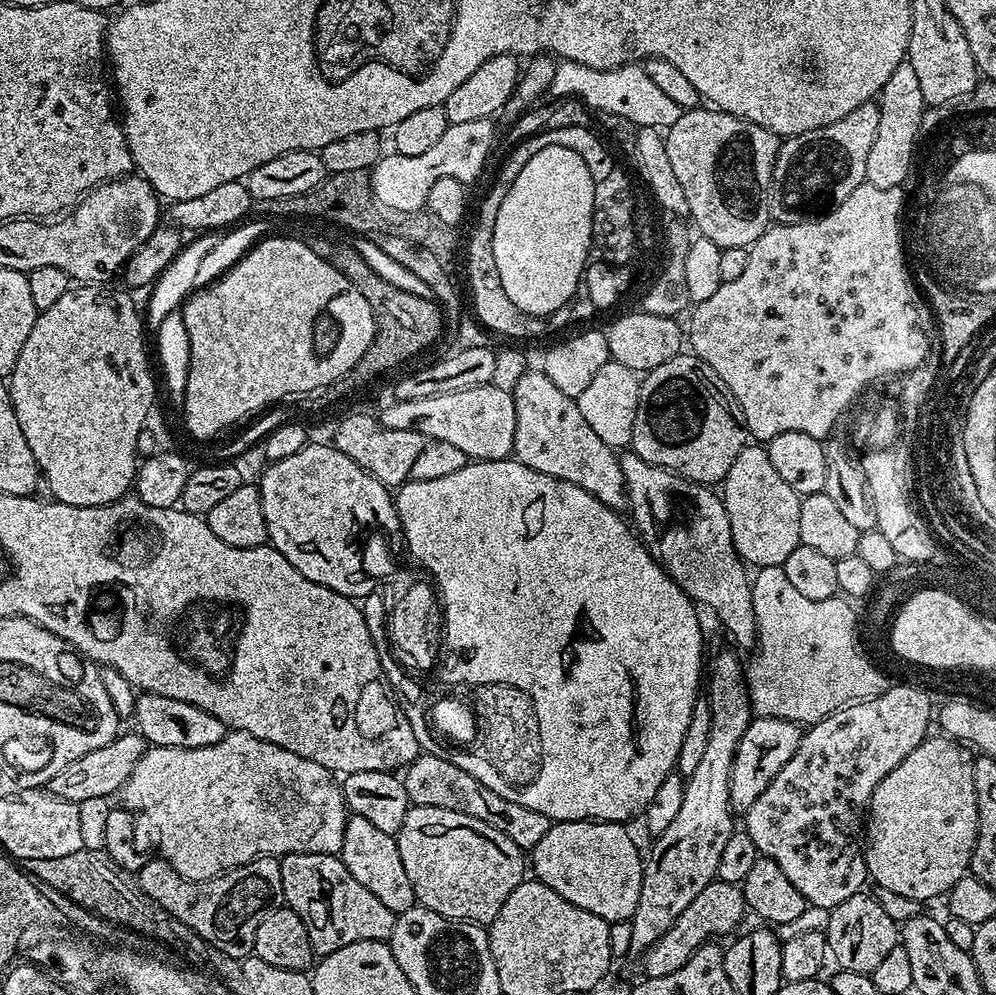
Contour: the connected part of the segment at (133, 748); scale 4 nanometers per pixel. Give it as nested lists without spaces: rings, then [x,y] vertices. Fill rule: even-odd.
[[[135,730],[121,731],[116,739],[98,750],[90,750],[90,754],[82,754],[82,758],[74,758],[70,766],[62,766],[54,778],[46,781],[47,791],[53,792],[58,798],[66,798],[75,804],[86,802],[86,798],[115,797],[123,789],[124,783],[130,778],[134,766],[142,758],[146,750],[146,741]]]

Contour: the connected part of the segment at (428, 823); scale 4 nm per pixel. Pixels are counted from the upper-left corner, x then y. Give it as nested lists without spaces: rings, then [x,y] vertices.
[[[412,806],[406,818],[402,818],[402,826],[395,837],[402,866],[410,878],[410,886],[414,886],[417,901],[434,910],[434,914],[442,914],[451,920],[468,920],[481,926],[491,924],[494,918],[498,918],[502,902],[506,902],[512,891],[526,879],[525,853],[514,846],[506,834],[494,830],[494,826],[486,826],[486,822],[478,822],[478,818],[470,818],[470,814],[438,810],[434,806]]]

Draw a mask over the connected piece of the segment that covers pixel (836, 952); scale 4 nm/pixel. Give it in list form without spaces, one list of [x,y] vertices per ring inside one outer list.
[[[864,890],[857,892],[827,913],[828,951],[831,959],[836,959],[840,963],[837,965],[845,972],[870,974],[874,966],[881,964],[882,958],[886,958],[886,954],[890,954],[890,950],[894,950],[898,943],[897,921],[892,920],[890,914],[882,910],[882,906],[878,906],[875,895],[868,893],[867,896],[866,893]]]

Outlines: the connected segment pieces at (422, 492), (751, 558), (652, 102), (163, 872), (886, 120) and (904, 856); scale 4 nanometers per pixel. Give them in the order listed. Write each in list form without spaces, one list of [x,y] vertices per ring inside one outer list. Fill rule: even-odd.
[[[515,458],[507,460],[477,460],[462,466],[454,474],[446,474],[443,478],[434,478],[430,482],[409,479],[395,489],[394,499],[396,513],[400,519],[400,529],[404,532],[406,552],[409,557],[432,568],[436,576],[440,576],[440,591],[448,596],[448,636],[452,636],[452,652],[456,657],[469,656],[464,664],[465,669],[484,668],[482,679],[513,680],[532,692],[532,700],[536,700],[536,708],[542,713],[542,726],[548,729],[548,756],[544,759],[544,776],[535,786],[515,788],[500,781],[500,776],[484,764],[484,760],[476,760],[476,756],[468,756],[465,752],[445,750],[434,742],[434,734],[424,732],[424,724],[412,720],[412,729],[418,738],[421,749],[438,758],[446,758],[446,762],[454,762],[466,774],[478,778],[482,786],[490,786],[494,794],[502,794],[502,798],[510,798],[510,802],[522,802],[529,810],[538,810],[538,814],[546,814],[553,822],[562,820],[603,820],[605,822],[628,822],[631,816],[639,817],[644,807],[654,798],[662,778],[673,775],[678,762],[678,750],[682,750],[682,738],[686,738],[686,726],[690,726],[690,714],[698,699],[698,688],[702,686],[702,652],[704,650],[704,632],[700,629],[700,616],[694,601],[664,571],[659,560],[653,560],[643,539],[630,527],[629,521],[620,517],[615,508],[608,508],[594,494],[586,494],[582,486],[574,486],[574,482],[562,481],[550,474],[539,473],[530,469]]]
[[[749,442],[730,465],[722,481],[723,488],[726,518],[730,518],[730,534],[740,559],[756,570],[766,566],[782,566],[801,543],[798,510],[802,497],[790,490],[788,483],[778,475],[778,470],[774,470],[767,447]]]
[[[560,60],[554,70],[554,78],[550,82],[548,92],[556,98],[570,96],[578,99],[596,112],[610,111],[619,117],[628,118],[637,129],[667,130],[674,126],[674,122],[678,122],[682,111],[678,102],[670,102],[670,98],[662,94],[658,85],[644,73],[643,67],[632,62],[598,70],[582,66],[573,60]]]
[[[259,856],[257,860],[209,880],[187,880],[163,858],[155,859],[145,859],[139,872],[135,873],[136,884],[146,898],[154,898],[162,910],[178,918],[182,926],[190,926],[200,940],[205,940],[224,956],[241,961],[253,955],[254,930],[258,930],[258,922],[262,922],[269,910],[281,903],[284,894],[282,870],[277,857]]]
[[[907,62],[898,66],[890,78],[884,80],[878,93],[880,117],[878,135],[874,138],[874,147],[866,158],[866,181],[883,188],[898,188],[905,182],[912,168],[912,155],[916,152],[916,139],[920,136],[920,123],[926,120],[926,105],[922,98],[922,86],[914,75],[914,66]]]
[[[929,735],[917,748],[910,750],[910,754],[906,754],[882,782],[878,782],[868,804],[862,847],[871,883],[921,902],[935,896],[943,897],[958,878],[969,875],[977,834],[978,798],[974,786],[973,753],[949,736]]]

